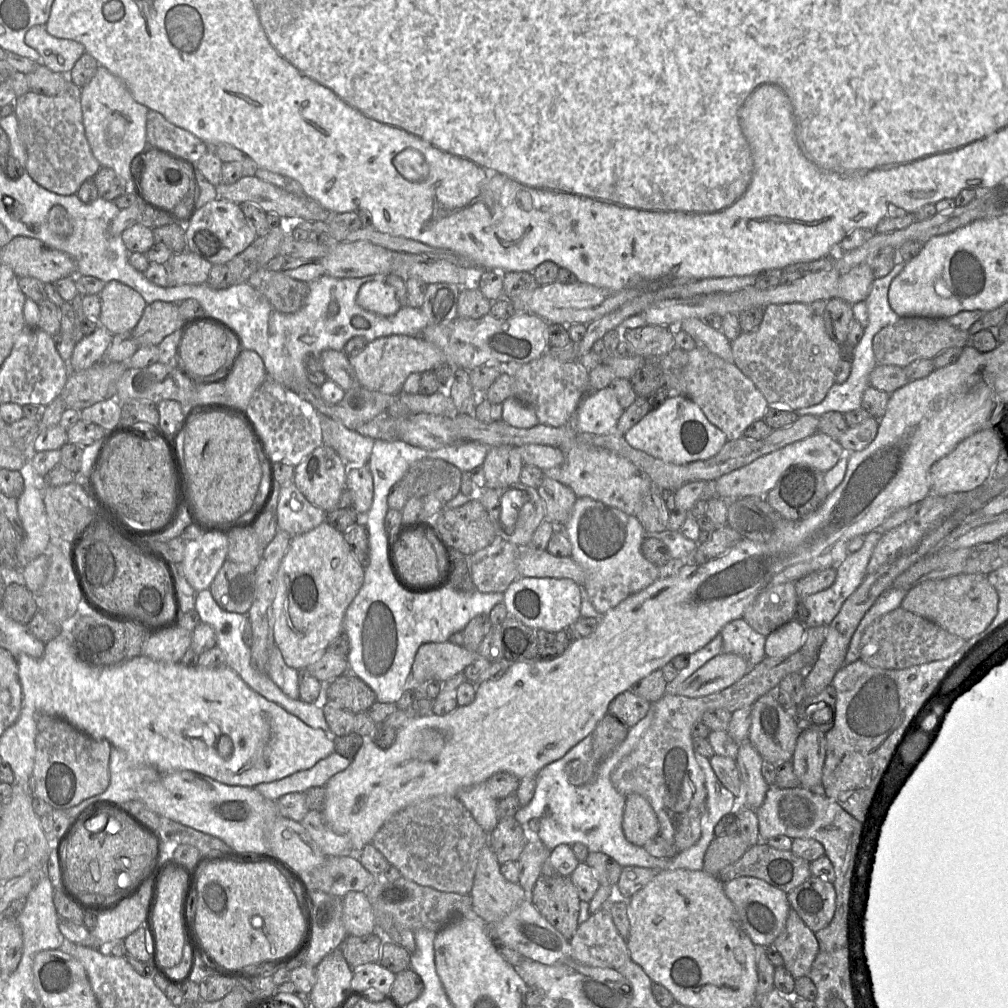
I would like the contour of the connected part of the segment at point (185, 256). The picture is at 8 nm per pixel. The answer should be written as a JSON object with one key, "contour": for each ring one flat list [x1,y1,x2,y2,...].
{"contour":[[185,250,175,253,166,263,169,273,169,286,207,283,214,264,198,254]]}

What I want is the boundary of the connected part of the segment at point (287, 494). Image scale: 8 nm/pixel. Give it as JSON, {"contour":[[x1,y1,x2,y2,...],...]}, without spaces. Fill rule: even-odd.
{"contour":[[293,482,282,485,276,510,278,529,297,536,326,521,326,514,309,502]]}

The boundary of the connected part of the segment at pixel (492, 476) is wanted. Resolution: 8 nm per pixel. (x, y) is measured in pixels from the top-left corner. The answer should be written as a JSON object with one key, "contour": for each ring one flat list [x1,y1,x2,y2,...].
{"contour":[[511,445,490,447,482,465,486,488,502,488,518,483,524,465,517,447]]}

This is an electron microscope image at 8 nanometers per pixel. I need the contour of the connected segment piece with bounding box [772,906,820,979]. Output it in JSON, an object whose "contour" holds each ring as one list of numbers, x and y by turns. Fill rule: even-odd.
{"contour":[[790,906,783,931,773,941,784,959,784,967,797,979,808,975,818,954,819,943,813,932]]}

